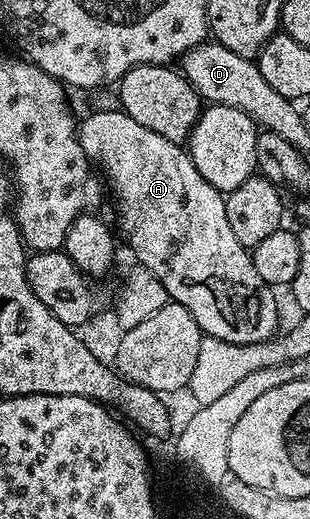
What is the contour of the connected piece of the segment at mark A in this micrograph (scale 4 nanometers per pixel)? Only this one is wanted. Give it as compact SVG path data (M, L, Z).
M119 108L114 110L98 110L89 112L89 117L79 122L78 132L80 135L80 142L82 143L82 149L86 151L86 155L88 156L89 162L96 163L96 160L100 160L99 168L102 170L104 168L103 176L106 178L108 176L108 181L112 184L112 193L116 196L116 209L120 212L120 229L124 232L124 237L128 240L128 245L132 248L132 253L137 258L135 259L139 264L145 265L146 268L151 271L152 274L157 277L162 283L162 287L166 287L166 291L168 292L169 298L171 300L177 301L182 307L186 307L186 311L188 312L189 318L194 322L195 328L196 325L201 334L205 337L213 337L214 339L222 339L226 343L234 343L235 345L257 345L258 343L262 343L263 341L270 341L273 337L277 336L278 330L281 328L280 325L280 309L276 306L276 297L274 294L273 286L270 286L266 283L266 279L262 279L262 275L258 275L258 271L254 268L254 263L252 262L252 254L249 250L244 248L242 243L238 243L237 237L234 236L234 230L230 227L230 219L226 219L226 203L224 202L225 194L220 193L214 187L210 187L210 183L206 183L206 179L202 179L202 175L198 175L198 167L194 167L194 163L192 162L191 157L188 156L187 152L177 142L171 141L170 139L162 139L162 135L158 135L154 131L150 131L150 127L142 127L142 123L134 123L134 119L130 119L130 115L121 111Z

